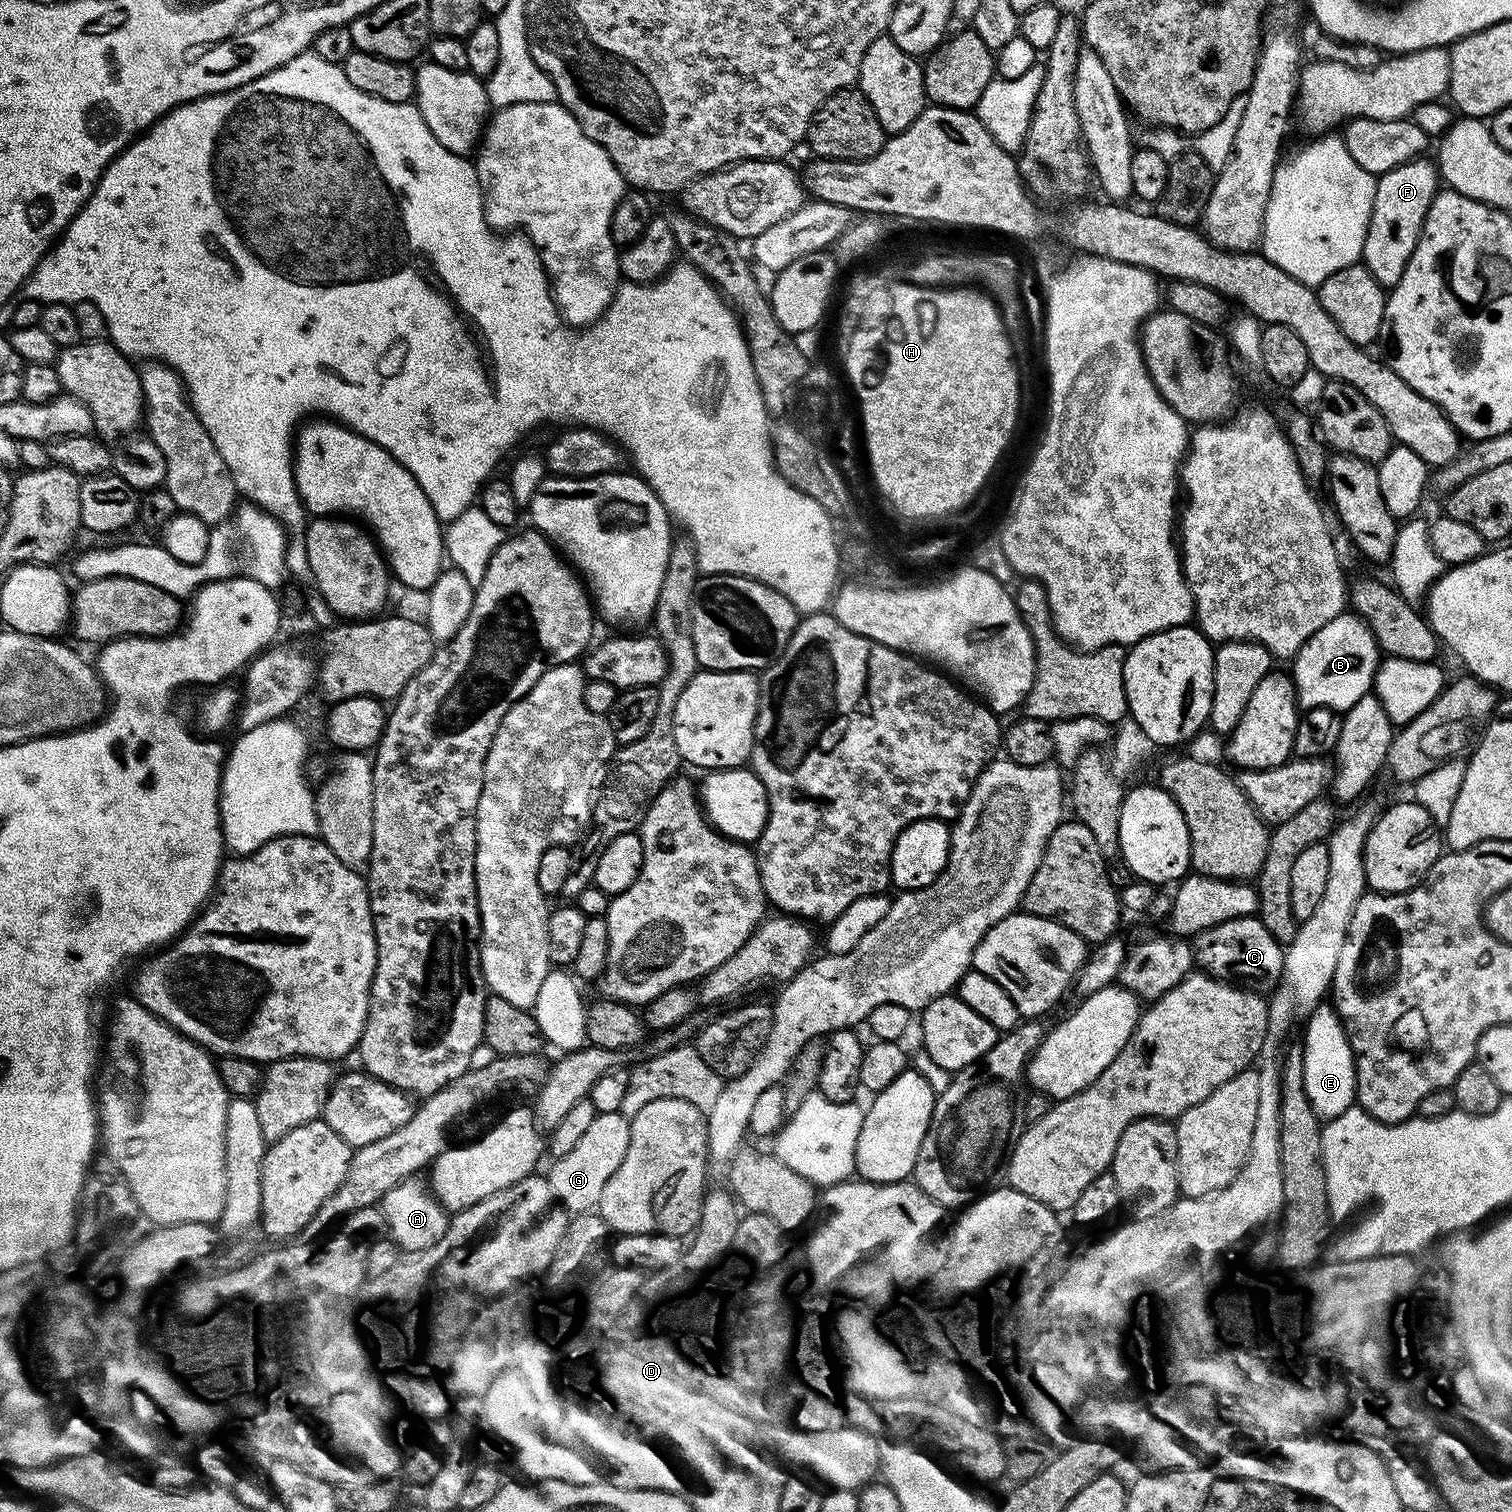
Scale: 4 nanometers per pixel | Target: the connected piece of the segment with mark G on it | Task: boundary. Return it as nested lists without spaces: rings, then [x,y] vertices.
[[[620,1112],[597,1114],[592,1125],[587,1128],[585,1136],[581,1137],[574,1149],[552,1162],[554,1164],[546,1175],[556,1199],[569,1213],[584,1214],[593,1211],[599,1205],[603,1187],[610,1180],[610,1175],[618,1170],[629,1150],[631,1129],[631,1119]]]

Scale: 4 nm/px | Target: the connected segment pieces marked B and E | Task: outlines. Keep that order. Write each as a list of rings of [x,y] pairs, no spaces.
[[[1346,610],[1338,618],[1330,618],[1322,630],[1315,632],[1296,651],[1291,661],[1290,675],[1296,685],[1297,705],[1304,710],[1330,708],[1337,714],[1349,712],[1358,698],[1373,691],[1376,666],[1381,659],[1380,646],[1361,616]]]
[[[1320,1003],[1306,1019],[1304,1028],[1304,1085],[1310,1106],[1327,1122],[1356,1104],[1356,1059],[1348,1036],[1344,1033],[1344,1022],[1331,1003]]]

